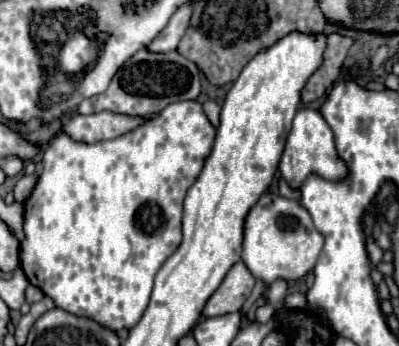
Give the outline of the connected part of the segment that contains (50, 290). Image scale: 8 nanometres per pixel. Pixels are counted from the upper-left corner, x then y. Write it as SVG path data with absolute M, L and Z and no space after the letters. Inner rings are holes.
M197 100L173 102L137 130L113 140L81 144L65 134L55 138L43 152L43 174L25 202L25 240L19 256L27 280L41 288L57 308L71 314L91 316L113 330L137 324L149 304L157 270L181 244L183 200L213 142L215 128Z

